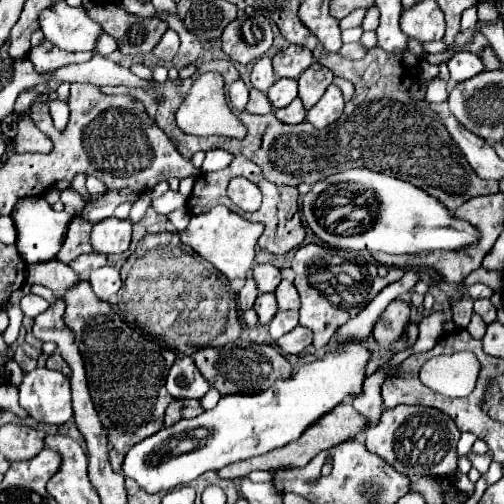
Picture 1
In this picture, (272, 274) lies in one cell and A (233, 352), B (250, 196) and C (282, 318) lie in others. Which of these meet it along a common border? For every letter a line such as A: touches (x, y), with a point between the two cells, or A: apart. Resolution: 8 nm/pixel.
A: apart
B: apart
C: apart

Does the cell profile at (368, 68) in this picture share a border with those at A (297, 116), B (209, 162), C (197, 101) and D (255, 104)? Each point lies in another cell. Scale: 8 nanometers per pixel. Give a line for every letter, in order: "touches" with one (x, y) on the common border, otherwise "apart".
A: touches (286, 122)
B: touches (220, 149)
C: touches (208, 135)
D: touches (258, 114)

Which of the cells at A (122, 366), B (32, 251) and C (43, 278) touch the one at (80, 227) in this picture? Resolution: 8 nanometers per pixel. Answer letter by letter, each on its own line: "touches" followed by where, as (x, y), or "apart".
A: apart
B: touches (64, 237)
C: touches (61, 261)

